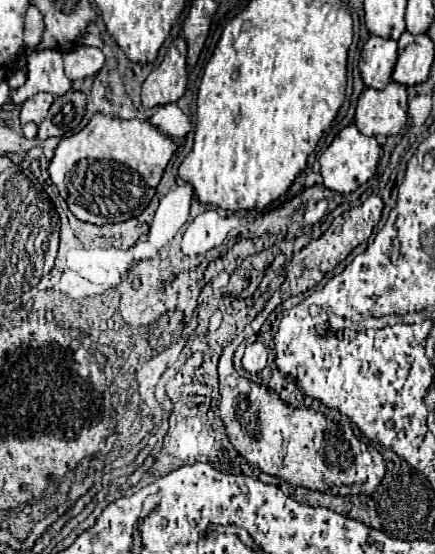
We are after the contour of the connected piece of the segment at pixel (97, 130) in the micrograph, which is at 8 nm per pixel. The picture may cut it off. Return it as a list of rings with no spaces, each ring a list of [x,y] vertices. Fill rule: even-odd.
[[[95,113],[85,129],[57,145],[49,163],[49,175],[61,197],[67,201],[69,211],[79,221],[93,225],[121,223],[145,211],[175,149],[175,143],[159,133],[149,121],[123,121]]]

